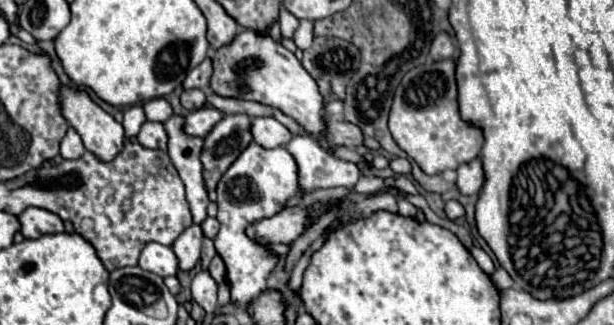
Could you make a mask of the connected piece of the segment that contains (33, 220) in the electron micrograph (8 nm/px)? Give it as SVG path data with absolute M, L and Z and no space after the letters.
M28 207L18 219L22 225L20 231L26 239L38 239L40 235L54 235L56 231L64 231L62 219L46 209Z

